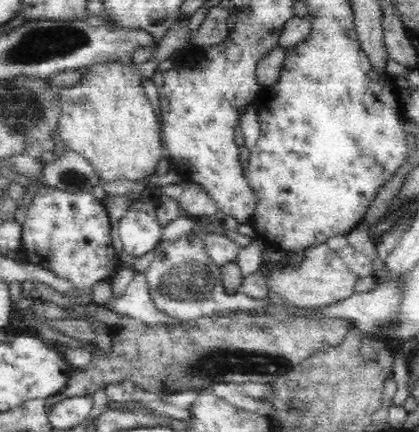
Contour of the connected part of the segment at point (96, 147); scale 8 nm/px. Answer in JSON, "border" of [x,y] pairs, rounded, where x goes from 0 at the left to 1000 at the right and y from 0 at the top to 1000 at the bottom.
{"border":[[[310,125],[274,139],[234,139],[191,157],[200,171],[172,185],[167,199],[138,204],[134,306],[150,319],[162,343],[210,366],[243,400],[248,417],[272,405],[325,412],[365,398],[384,368],[384,294],[348,218],[341,153],[325,146]]]}

